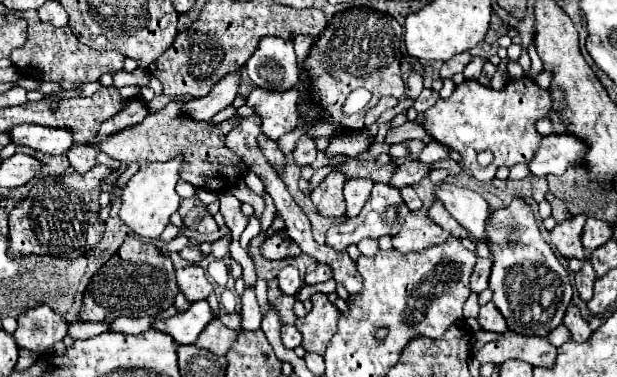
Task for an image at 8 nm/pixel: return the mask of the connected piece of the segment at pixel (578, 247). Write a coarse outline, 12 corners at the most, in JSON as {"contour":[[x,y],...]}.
{"contour":[[584,215],[570,217],[550,231],[550,243],[570,259],[584,259],[580,243]]}

